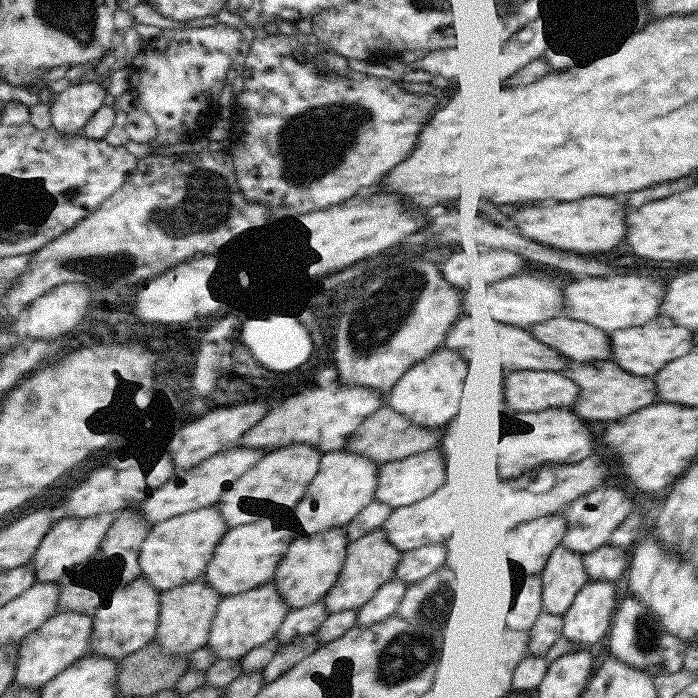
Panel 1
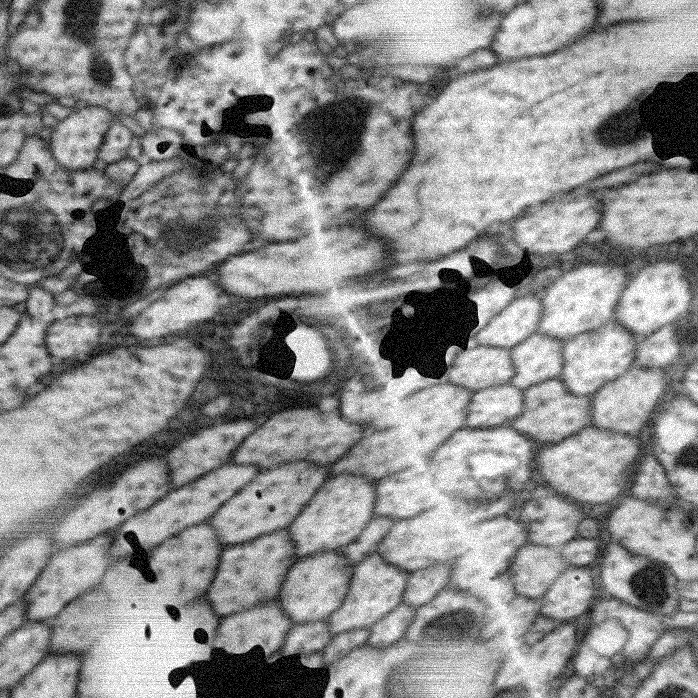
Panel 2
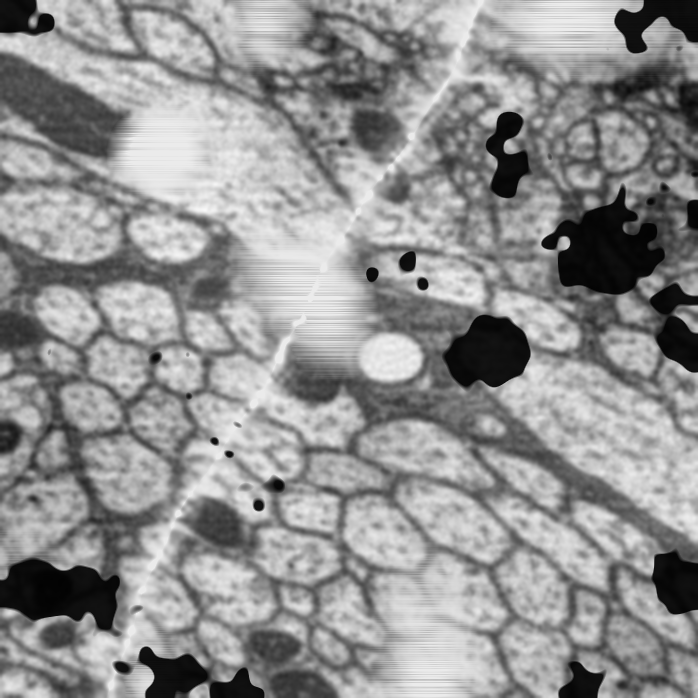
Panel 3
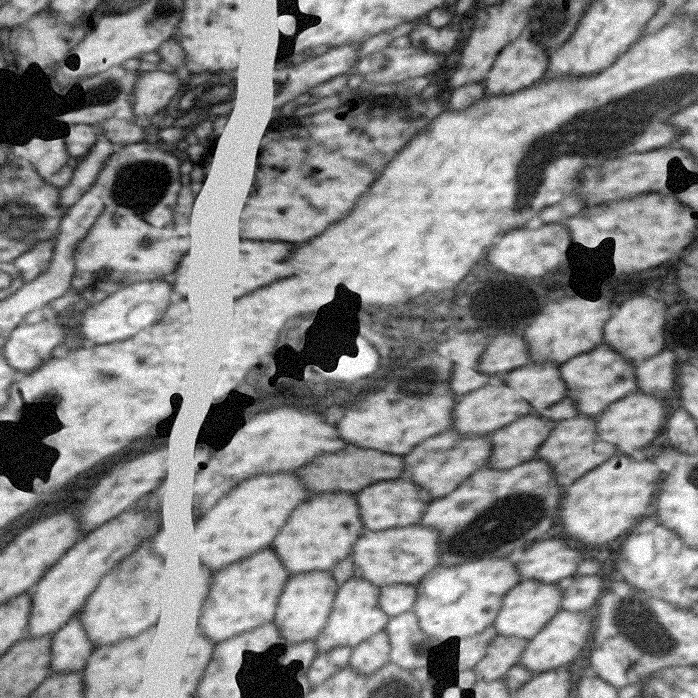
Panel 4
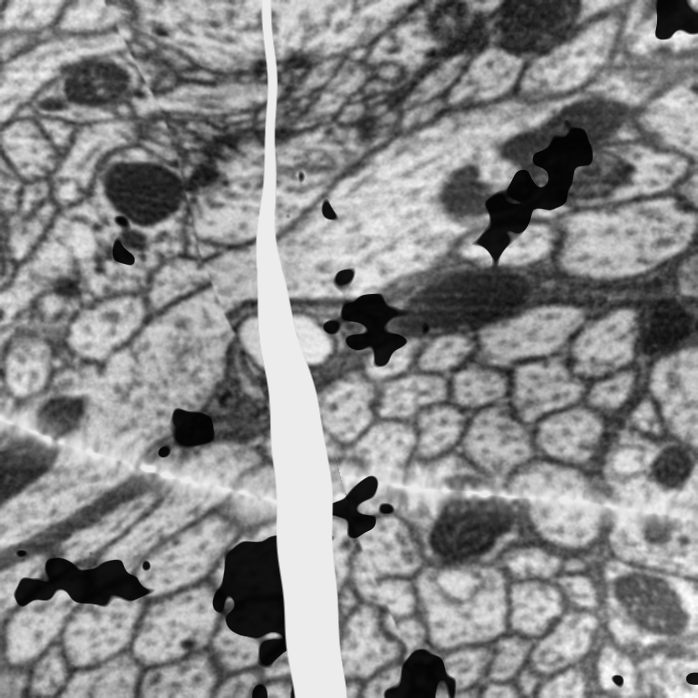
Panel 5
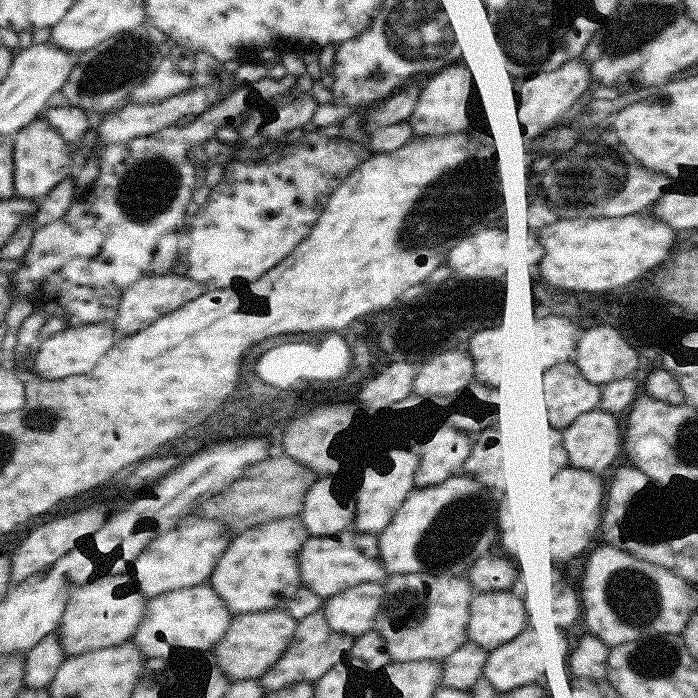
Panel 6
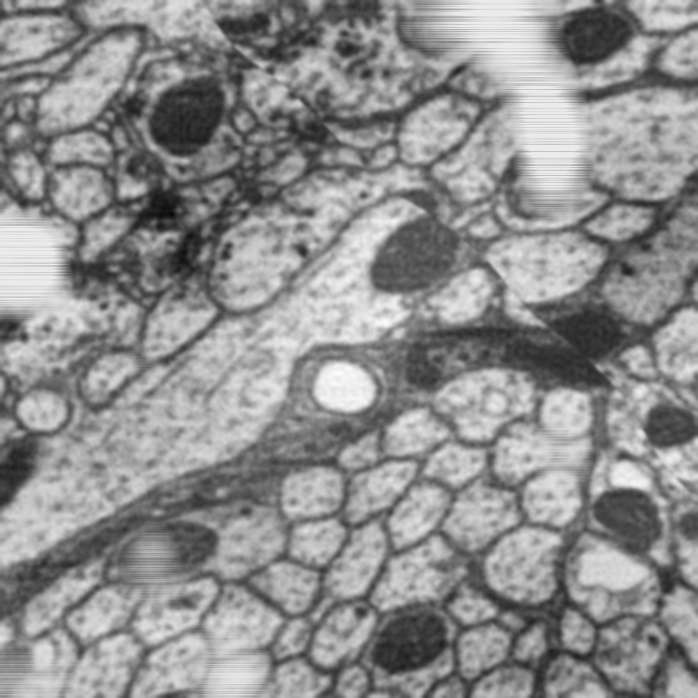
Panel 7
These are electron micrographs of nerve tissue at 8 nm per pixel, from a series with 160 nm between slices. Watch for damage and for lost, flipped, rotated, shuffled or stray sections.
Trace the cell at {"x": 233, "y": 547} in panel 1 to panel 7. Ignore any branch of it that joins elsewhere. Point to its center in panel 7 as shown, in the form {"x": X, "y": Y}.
{"x": 179, "y": 665}

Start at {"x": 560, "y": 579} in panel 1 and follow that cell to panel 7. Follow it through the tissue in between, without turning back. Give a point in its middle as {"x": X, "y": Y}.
{"x": 479, "y": 649}

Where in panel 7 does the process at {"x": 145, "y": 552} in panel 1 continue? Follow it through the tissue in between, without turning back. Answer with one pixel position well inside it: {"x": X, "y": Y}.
{"x": 99, "y": 678}

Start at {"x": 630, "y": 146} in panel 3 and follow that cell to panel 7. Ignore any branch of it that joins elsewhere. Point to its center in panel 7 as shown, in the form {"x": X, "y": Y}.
{"x": 78, "y": 192}

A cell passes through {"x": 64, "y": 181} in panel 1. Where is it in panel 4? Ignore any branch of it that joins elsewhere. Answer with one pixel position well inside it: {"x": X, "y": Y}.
{"x": 23, "y": 214}

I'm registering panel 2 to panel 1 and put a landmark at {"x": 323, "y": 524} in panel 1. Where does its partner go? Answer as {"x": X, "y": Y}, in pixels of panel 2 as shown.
{"x": 339, "y": 526}

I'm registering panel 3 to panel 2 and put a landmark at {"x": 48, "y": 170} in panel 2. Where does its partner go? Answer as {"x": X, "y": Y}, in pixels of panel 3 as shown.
{"x": 644, "y": 164}

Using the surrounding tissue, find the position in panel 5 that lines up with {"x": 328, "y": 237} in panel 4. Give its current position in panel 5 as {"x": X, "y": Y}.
{"x": 295, "y": 235}

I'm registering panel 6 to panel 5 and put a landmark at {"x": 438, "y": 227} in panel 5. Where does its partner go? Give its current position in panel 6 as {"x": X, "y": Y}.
{"x": 426, "y": 240}

